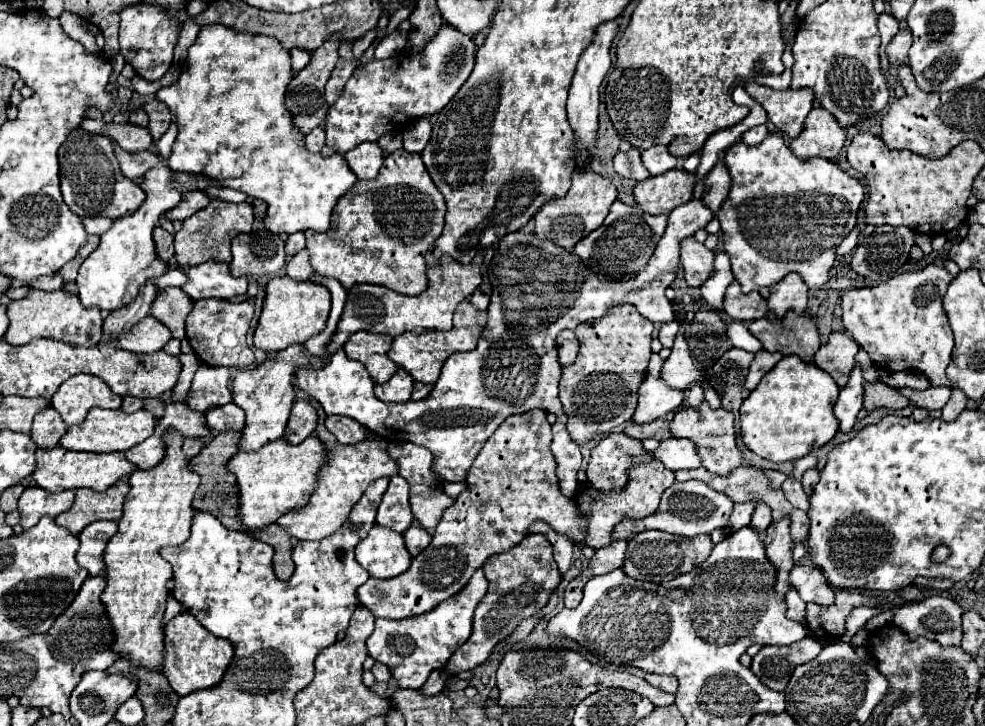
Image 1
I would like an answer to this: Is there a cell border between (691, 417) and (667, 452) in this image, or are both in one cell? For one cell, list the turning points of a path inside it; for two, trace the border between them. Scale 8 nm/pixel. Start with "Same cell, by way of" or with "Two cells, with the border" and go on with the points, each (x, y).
Two cells, with the border (672, 437), (678, 439), (689, 439), (690, 441), (694, 442), (698, 457), (701, 458), (701, 467)

